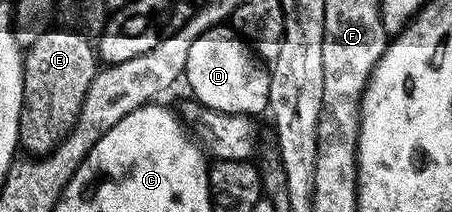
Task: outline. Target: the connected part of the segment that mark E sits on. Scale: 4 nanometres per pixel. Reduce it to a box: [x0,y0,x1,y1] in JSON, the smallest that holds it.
[19,27,97,148]

